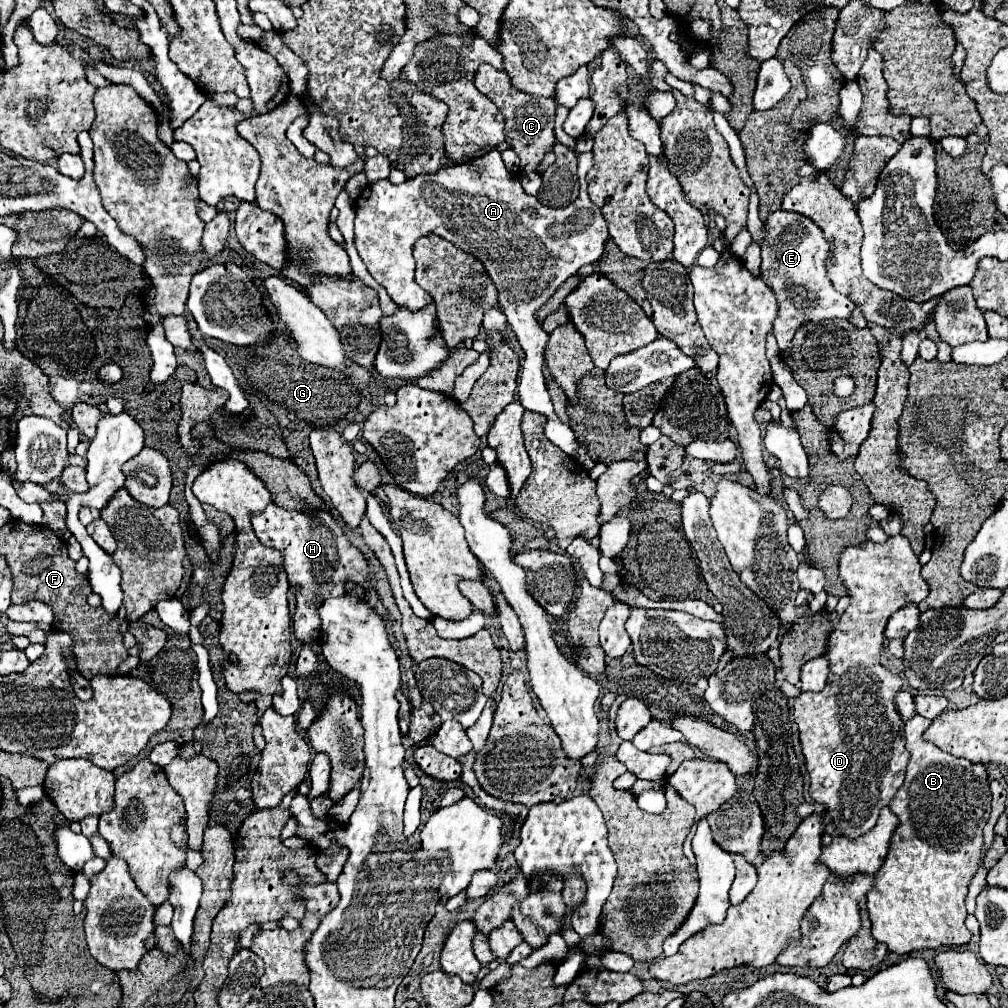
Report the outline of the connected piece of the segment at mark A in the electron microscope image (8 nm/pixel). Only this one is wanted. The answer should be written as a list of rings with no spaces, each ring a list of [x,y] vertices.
[[[489,149],[483,157],[441,167],[437,173],[417,175],[401,185],[393,185],[389,179],[367,185],[355,202],[354,220],[354,244],[367,271],[387,289],[397,305],[419,309],[433,301],[414,279],[413,245],[421,235],[437,233],[483,261],[489,277],[493,277],[493,283],[499,289],[501,311],[507,315],[507,321],[525,351],[517,387],[519,401],[527,411],[547,413],[549,421],[545,425],[545,435],[549,441],[577,459],[585,469],[595,467],[595,461],[589,459],[589,447],[579,443],[577,435],[557,419],[545,385],[543,363],[549,333],[543,329],[543,321],[537,319],[537,311],[561,283],[581,267],[599,261],[603,253],[607,223],[601,209],[589,199],[585,181],[585,175],[593,165],[592,152],[578,153],[579,197],[565,209],[553,209],[541,203],[539,197],[525,193],[519,181],[521,175],[505,167],[499,149]]]

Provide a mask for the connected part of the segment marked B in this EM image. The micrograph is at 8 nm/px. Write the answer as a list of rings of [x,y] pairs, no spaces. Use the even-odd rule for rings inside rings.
[[[921,715],[905,721],[905,747],[911,759],[905,783],[889,803],[901,823],[893,833],[883,867],[875,873],[875,887],[867,895],[871,933],[897,955],[969,943],[965,897],[981,865],[983,827],[991,813],[985,765],[957,759],[923,741],[921,733],[929,723]]]

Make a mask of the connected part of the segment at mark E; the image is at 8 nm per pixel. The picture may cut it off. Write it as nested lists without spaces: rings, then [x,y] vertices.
[[[779,209],[767,217],[765,229],[767,239],[761,247],[761,277],[773,287],[781,303],[773,333],[779,349],[785,351],[801,325],[819,323],[823,319],[849,319],[855,303],[833,289],[833,283],[827,277],[827,259],[831,253],[829,241],[813,219]]]

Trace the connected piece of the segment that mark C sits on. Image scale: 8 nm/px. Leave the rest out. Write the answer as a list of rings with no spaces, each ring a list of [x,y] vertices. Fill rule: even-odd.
[[[479,65],[475,71],[475,87],[487,95],[499,111],[505,115],[505,139],[509,141],[511,149],[521,157],[521,169],[531,173],[543,161],[547,149],[553,147],[555,133],[553,133],[553,117],[555,117],[555,101],[547,97],[533,97],[529,93],[521,93],[511,85],[511,79],[505,71],[497,71],[493,65]]]

